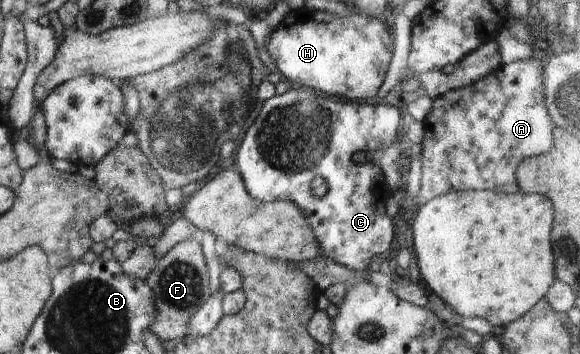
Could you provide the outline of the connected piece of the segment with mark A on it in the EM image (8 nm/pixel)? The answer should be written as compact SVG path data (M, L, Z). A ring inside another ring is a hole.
M534 55L527 60L516 60L506 65L501 65L497 70L490 72L487 76L481 77L477 82L466 87L448 90L446 93L432 99L432 107L429 114L425 116L422 125L425 129L421 145L420 160L422 162L422 177L420 191L416 198L417 202L424 205L435 197L450 193L451 191L499 191L507 194L515 194L520 191L516 181L516 170L523 159L527 157L547 154L554 145L552 130L554 124L549 116L548 108L544 101L544 66L546 58L543 55Z

